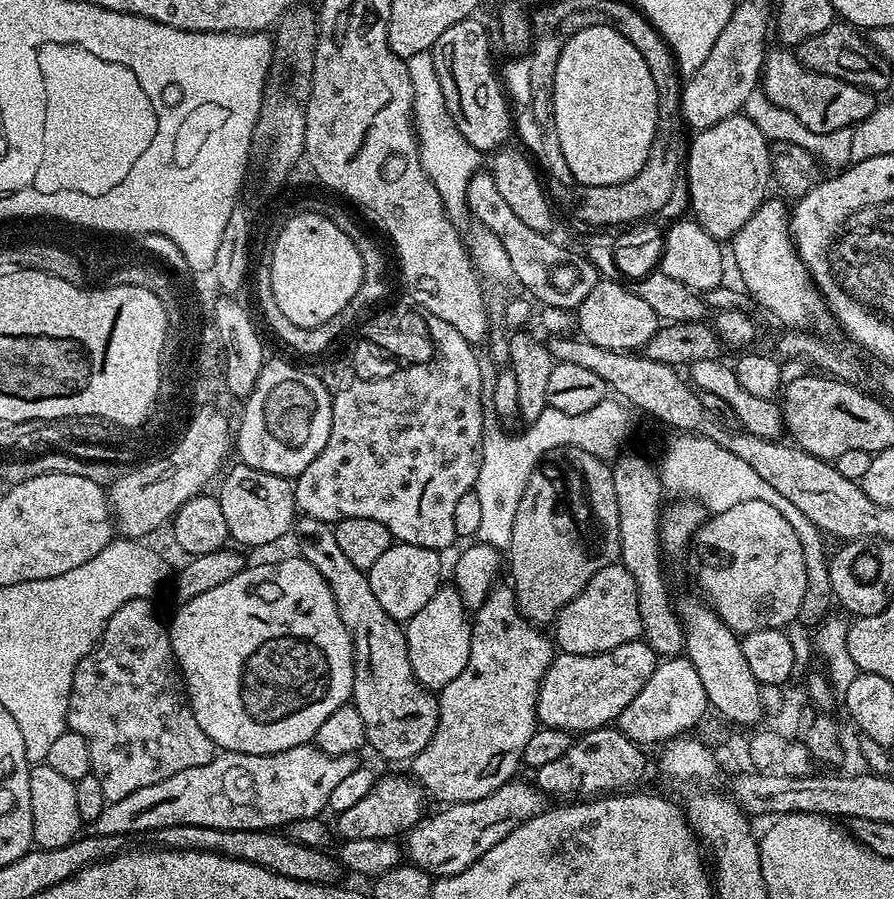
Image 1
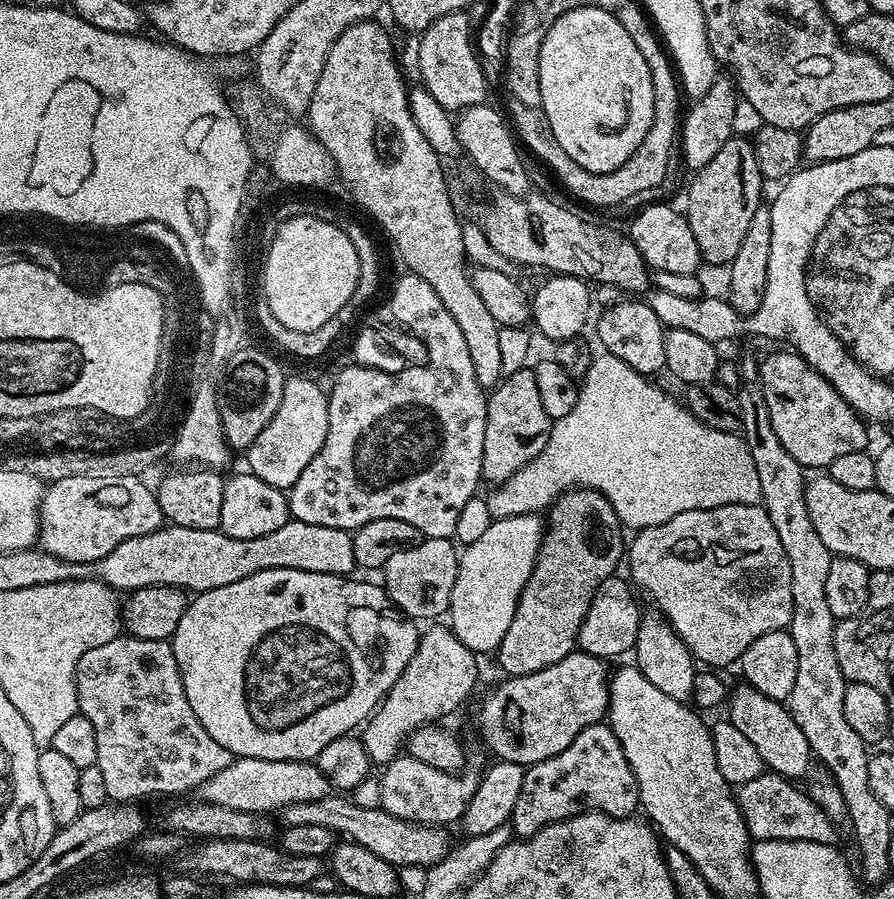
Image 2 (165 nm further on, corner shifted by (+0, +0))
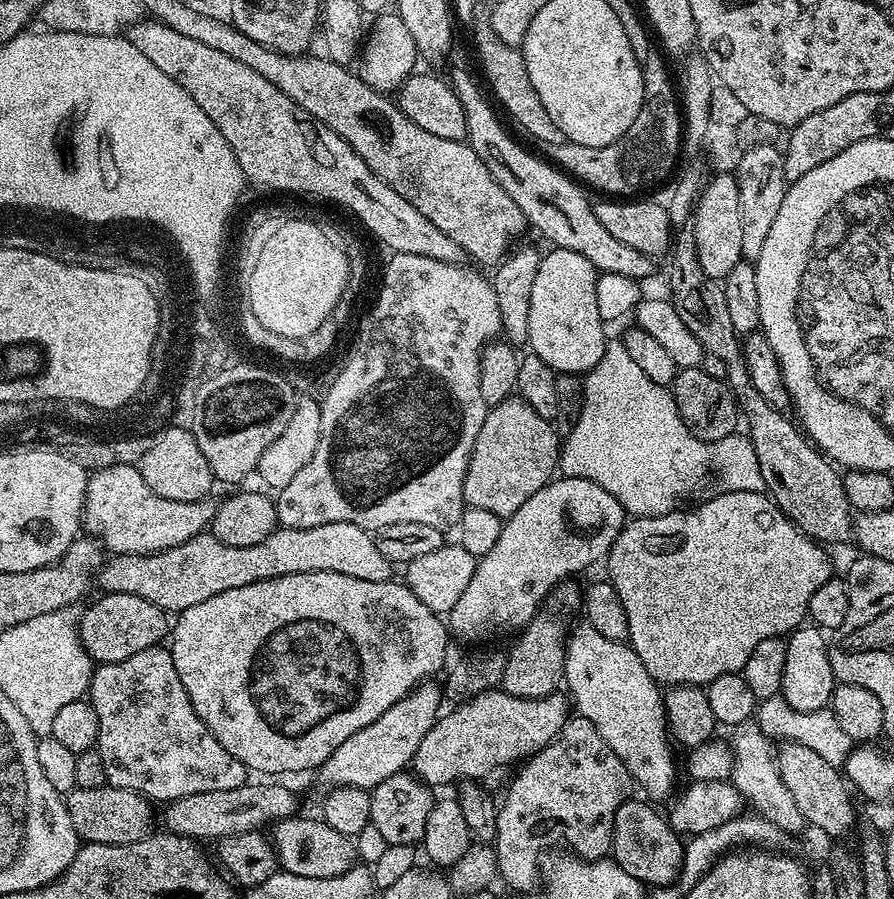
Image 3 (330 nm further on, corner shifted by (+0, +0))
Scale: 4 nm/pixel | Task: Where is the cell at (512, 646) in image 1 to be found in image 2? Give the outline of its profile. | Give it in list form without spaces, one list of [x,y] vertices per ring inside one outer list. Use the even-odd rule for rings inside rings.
[[[393,762],[381,771],[384,773],[379,773],[378,779],[382,786],[380,807],[394,814],[394,818],[402,818],[406,822],[437,826],[452,826],[452,823],[455,825],[475,792],[477,773],[464,770],[457,774],[434,770],[434,766],[415,762],[400,763]]]

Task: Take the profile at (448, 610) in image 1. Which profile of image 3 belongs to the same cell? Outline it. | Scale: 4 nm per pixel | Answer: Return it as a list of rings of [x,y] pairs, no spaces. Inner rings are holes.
[[[425,682],[417,684],[408,695],[403,696],[382,718],[374,718],[370,726],[358,730],[358,734],[350,734],[330,758],[318,769],[320,780],[324,786],[354,786],[371,790],[378,787],[386,778],[405,771],[411,765],[422,738],[426,738],[426,730],[434,726],[441,715],[440,696],[442,688],[439,683]]]

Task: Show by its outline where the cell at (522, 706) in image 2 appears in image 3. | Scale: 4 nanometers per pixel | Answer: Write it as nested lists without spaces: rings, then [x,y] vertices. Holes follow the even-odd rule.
[[[493,690],[471,696],[470,699],[457,703],[455,707],[453,712],[445,711],[437,719],[436,724],[430,726],[430,730],[426,730],[426,738],[422,738],[422,743],[418,746],[410,765],[411,771],[419,779],[436,790],[443,784],[455,785],[465,780],[479,781],[484,778],[480,776],[488,776],[507,764],[519,765],[529,756],[542,751],[562,730],[570,715],[570,700],[564,694],[542,698],[518,698],[503,690]]]

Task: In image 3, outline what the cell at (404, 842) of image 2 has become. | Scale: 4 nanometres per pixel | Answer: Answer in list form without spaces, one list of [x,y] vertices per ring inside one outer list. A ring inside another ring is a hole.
[[[249,782],[238,786],[234,790],[206,790],[206,794],[186,794],[186,798],[178,798],[167,805],[164,812],[163,827],[167,831],[179,836],[189,836],[197,842],[215,842],[222,836],[233,836],[243,832],[254,832],[267,829],[277,820],[285,820],[287,816],[297,815],[296,796],[284,784],[280,782],[268,782],[272,784],[255,784]]]

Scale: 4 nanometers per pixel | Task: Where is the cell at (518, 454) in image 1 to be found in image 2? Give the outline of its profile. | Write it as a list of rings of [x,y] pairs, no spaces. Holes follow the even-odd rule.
[[[606,351],[593,355],[590,370],[586,370],[583,380],[579,381],[580,393],[574,402],[574,410],[570,410],[570,414],[566,414],[566,418],[558,418],[553,423],[542,458],[531,460],[529,464],[522,466],[522,470],[518,470],[507,480],[495,485],[491,489],[492,493],[487,493],[486,499],[492,517],[501,520],[502,518],[543,513],[561,493],[567,492],[570,488],[579,487],[593,488],[594,491],[602,493],[610,502],[610,506],[614,506],[621,525],[628,530],[662,526],[666,522],[670,522],[670,518],[674,518],[674,514],[682,514],[686,510],[717,508],[727,504],[760,504],[762,485],[758,482],[758,470],[754,466],[754,458],[750,458],[750,450],[746,446],[743,435],[734,432],[719,432],[716,428],[706,426],[694,413],[689,412],[679,399],[674,400],[670,393],[663,392],[658,385],[652,383],[656,382],[635,372],[630,366],[626,366],[626,362],[622,362],[622,358],[614,358]]]

